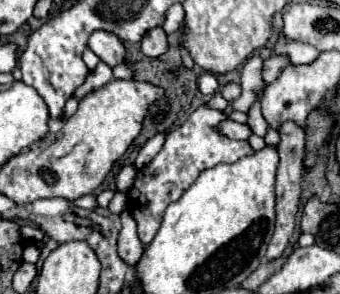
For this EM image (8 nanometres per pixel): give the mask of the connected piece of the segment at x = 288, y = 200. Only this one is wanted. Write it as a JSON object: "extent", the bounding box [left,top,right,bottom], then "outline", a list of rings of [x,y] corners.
{"extent":[266,122,306,258],"outline":[[[282,122],[278,128],[280,134],[280,144],[278,144],[278,152],[280,152],[280,166],[278,166],[278,176],[276,176],[276,230],[274,236],[268,244],[268,252],[266,258],[278,258],[282,256],[284,248],[288,246],[292,234],[294,234],[294,218],[298,212],[298,200],[300,200],[300,184],[302,184],[302,160],[304,160],[304,140],[306,134],[304,130],[296,124],[296,122]]]}

